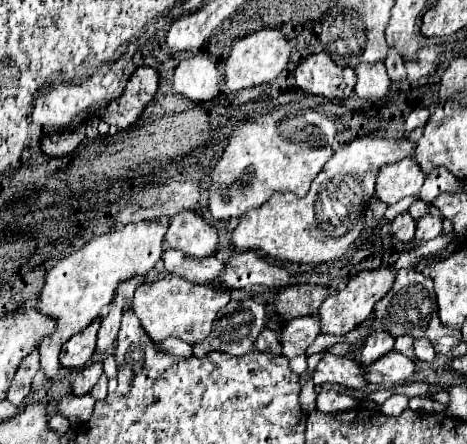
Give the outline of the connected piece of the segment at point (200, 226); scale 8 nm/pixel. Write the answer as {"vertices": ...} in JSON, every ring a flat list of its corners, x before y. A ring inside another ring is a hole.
{"vertices":[[184,210,170,218,164,246,182,250,190,258,210,258,218,250,218,234,194,210]]}

